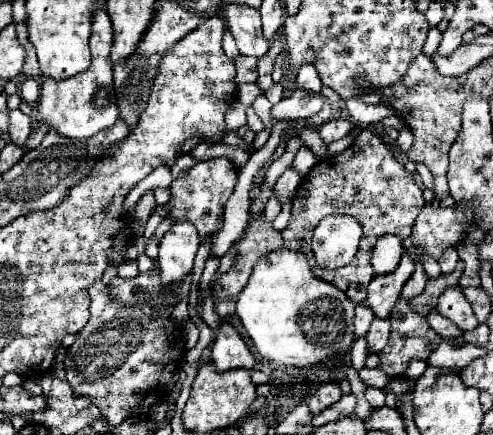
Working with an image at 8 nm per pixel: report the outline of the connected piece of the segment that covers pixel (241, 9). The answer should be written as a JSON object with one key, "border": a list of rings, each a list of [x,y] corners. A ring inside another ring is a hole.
{"border":[[[224,4],[222,16],[228,22],[228,32],[234,36],[240,54],[262,58],[268,52],[270,44],[262,34],[262,22],[258,10],[248,6]]]}

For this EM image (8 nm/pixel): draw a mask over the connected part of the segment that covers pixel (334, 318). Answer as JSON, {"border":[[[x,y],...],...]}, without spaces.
{"border":[[[274,250],[268,258],[254,266],[246,288],[238,296],[236,314],[252,338],[256,352],[264,360],[280,366],[312,366],[324,362],[336,354],[348,352],[356,340],[356,336],[350,332],[354,324],[354,302],[350,302],[350,298],[346,298],[346,294],[342,294],[342,290],[336,286],[316,278],[306,256],[296,250]]]}

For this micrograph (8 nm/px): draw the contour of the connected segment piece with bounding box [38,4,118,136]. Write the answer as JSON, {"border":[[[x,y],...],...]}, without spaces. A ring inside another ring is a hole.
{"border":[[[98,4],[92,10],[92,64],[88,70],[68,78],[68,80],[52,80],[46,78],[42,82],[40,104],[38,104],[38,120],[46,122],[48,128],[56,130],[62,136],[92,136],[106,128],[110,128],[118,120],[118,108],[112,86],[112,22],[104,4]]]}

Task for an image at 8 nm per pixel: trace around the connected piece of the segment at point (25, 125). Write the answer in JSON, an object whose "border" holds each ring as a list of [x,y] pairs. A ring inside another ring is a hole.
{"border":[[[12,110],[10,112],[10,138],[14,144],[18,144],[20,148],[26,148],[26,140],[32,134],[32,122],[30,118],[22,112],[22,110]]]}

